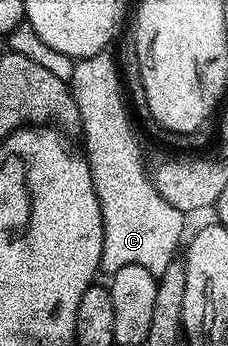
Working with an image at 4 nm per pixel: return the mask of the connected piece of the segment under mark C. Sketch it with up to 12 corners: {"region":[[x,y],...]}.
{"region":[[80,58],[69,83],[101,208],[99,269],[156,276],[184,214],[143,167],[121,67]]}

